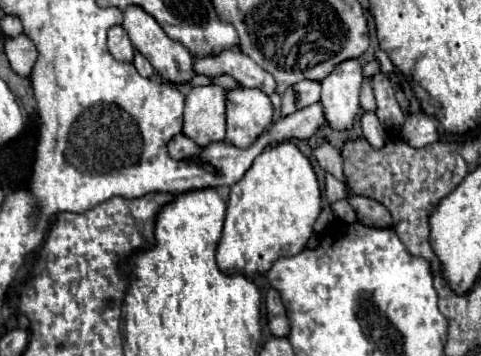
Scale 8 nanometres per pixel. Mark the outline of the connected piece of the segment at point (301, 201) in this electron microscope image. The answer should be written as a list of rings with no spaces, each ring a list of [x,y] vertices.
[[[282,141],[272,147],[266,147],[252,163],[252,167],[244,173],[244,177],[230,187],[228,197],[228,209],[226,209],[226,221],[222,229],[222,237],[216,247],[216,261],[220,263],[222,271],[244,271],[244,275],[254,273],[266,273],[268,267],[278,257],[296,255],[306,247],[306,241],[314,233],[314,221],[318,219],[322,209],[318,179],[312,169],[312,163],[308,157],[292,143]]]

